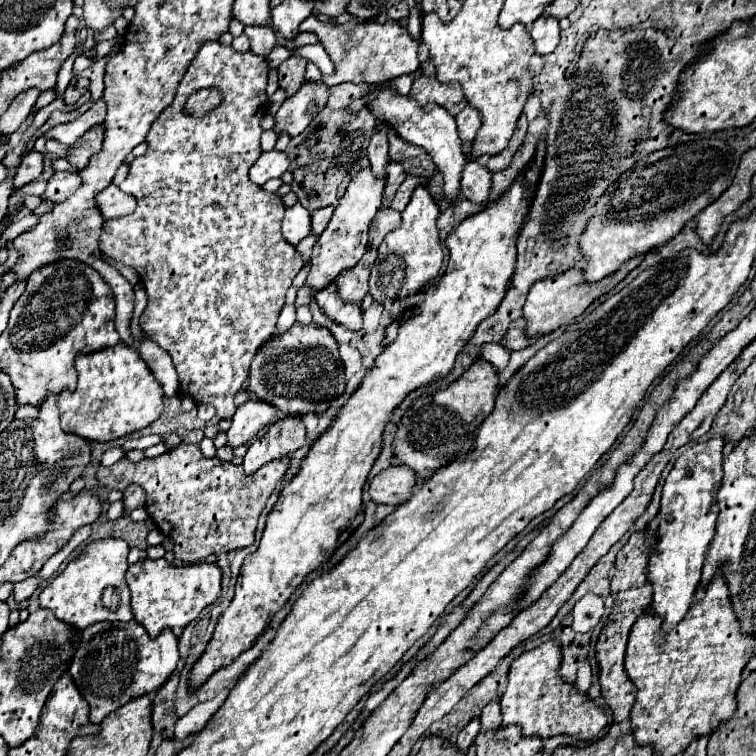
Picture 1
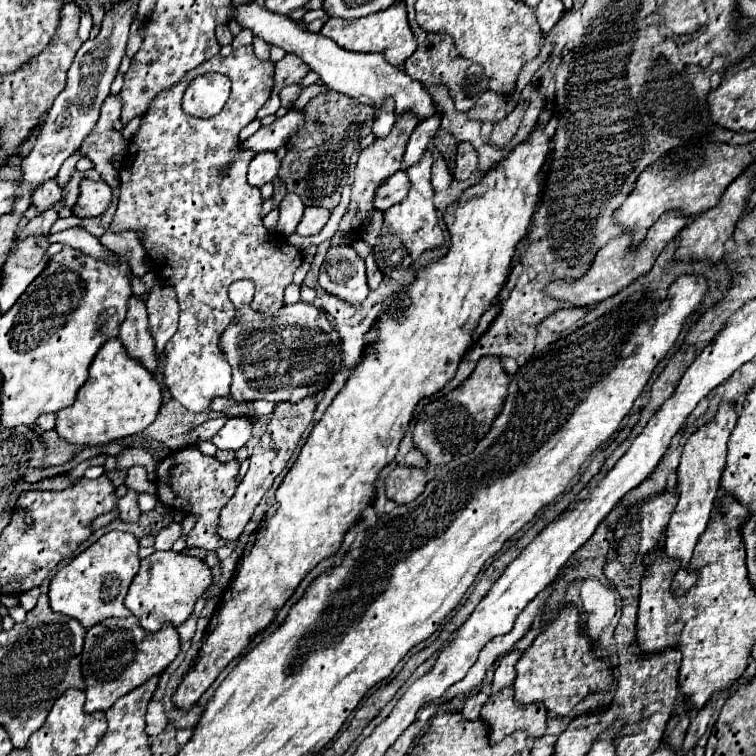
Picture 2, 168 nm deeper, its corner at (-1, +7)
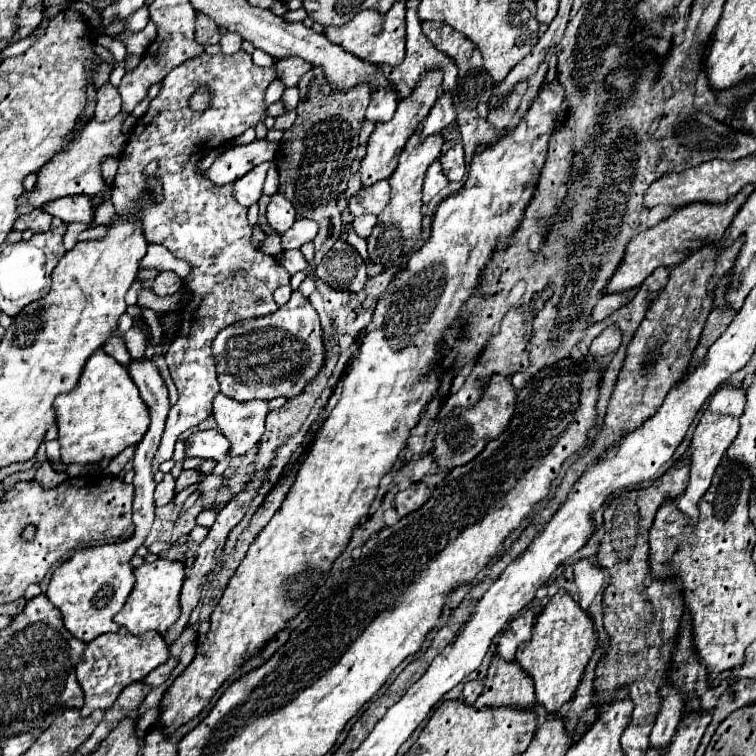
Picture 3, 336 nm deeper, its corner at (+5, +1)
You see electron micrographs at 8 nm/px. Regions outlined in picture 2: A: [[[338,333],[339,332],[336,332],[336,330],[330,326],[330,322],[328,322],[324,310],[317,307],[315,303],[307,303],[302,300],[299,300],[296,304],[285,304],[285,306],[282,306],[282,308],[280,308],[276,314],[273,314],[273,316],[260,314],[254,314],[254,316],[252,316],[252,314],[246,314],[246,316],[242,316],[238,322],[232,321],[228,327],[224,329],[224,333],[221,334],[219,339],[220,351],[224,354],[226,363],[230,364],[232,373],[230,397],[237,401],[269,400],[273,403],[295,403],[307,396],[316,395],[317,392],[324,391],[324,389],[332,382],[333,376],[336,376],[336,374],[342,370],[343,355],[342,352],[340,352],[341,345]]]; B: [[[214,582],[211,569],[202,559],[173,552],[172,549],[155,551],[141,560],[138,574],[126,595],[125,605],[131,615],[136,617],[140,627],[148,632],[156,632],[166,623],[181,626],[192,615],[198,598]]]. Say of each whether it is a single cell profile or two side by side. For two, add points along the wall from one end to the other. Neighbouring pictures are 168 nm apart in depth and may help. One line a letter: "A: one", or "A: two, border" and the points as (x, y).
A: one
B: one

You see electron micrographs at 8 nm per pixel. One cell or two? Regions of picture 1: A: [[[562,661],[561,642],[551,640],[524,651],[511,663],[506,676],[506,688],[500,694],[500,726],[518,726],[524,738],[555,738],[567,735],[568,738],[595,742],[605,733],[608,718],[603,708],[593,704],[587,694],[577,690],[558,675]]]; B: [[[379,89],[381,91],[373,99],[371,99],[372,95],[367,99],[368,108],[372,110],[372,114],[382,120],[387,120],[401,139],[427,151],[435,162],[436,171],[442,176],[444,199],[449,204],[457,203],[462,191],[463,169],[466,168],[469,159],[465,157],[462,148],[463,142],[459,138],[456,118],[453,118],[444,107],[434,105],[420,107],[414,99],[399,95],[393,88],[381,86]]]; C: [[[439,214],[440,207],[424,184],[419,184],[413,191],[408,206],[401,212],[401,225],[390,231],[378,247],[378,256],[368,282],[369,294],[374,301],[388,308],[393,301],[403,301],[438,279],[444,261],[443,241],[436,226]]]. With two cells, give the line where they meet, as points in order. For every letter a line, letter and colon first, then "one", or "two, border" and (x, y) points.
A: one
B: one
C: one

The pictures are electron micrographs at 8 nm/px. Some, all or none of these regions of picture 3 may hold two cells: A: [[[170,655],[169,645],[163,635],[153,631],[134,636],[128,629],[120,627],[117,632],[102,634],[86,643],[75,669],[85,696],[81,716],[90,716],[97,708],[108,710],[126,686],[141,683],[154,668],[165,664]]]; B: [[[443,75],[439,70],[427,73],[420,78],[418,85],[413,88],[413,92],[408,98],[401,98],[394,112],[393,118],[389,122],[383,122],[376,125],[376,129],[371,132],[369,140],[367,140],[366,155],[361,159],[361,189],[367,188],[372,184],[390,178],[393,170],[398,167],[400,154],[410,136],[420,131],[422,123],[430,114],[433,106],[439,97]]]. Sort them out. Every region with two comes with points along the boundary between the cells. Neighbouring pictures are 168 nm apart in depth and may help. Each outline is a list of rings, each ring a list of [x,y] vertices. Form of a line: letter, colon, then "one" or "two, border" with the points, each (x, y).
A: one
B: one

